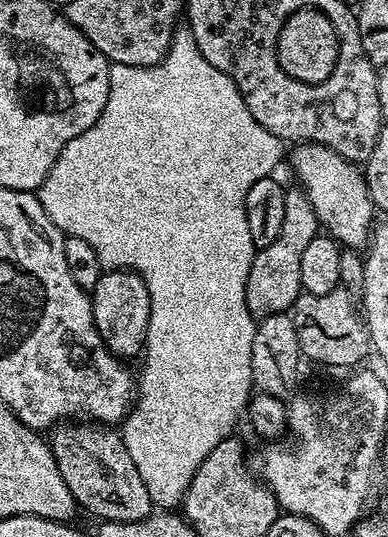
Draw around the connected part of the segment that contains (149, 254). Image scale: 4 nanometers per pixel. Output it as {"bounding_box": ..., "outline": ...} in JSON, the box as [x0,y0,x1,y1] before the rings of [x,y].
{"bounding_box":[37,25,284,509],"outline":[[[179,25],[175,28],[175,36],[167,55],[152,67],[134,67],[111,63],[109,69],[109,101],[105,101],[105,109],[101,117],[85,133],[73,137],[65,149],[57,157],[53,169],[45,177],[45,181],[37,189],[37,194],[49,221],[63,231],[64,236],[82,237],[97,252],[97,257],[105,269],[126,269],[135,271],[145,281],[145,289],[149,289],[149,329],[143,359],[143,372],[137,375],[137,394],[134,396],[131,410],[127,412],[121,423],[121,434],[125,441],[125,449],[129,449],[129,457],[133,457],[133,465],[137,465],[137,473],[141,473],[141,481],[145,481],[145,489],[149,489],[152,504],[159,509],[171,509],[182,504],[201,461],[217,449],[222,439],[228,438],[238,419],[244,418],[247,404],[253,394],[253,376],[251,374],[251,354],[253,353],[253,337],[255,336],[256,319],[249,313],[245,305],[245,281],[249,281],[249,269],[255,260],[256,248],[253,236],[249,234],[249,220],[245,217],[245,197],[249,197],[249,189],[253,189],[253,181],[261,181],[272,174],[271,171],[279,163],[283,155],[284,144],[269,129],[265,129],[249,113],[249,105],[241,97],[237,85],[221,69],[209,65],[205,57],[201,57],[201,49],[197,49],[197,41],[193,37],[190,26]]]}

